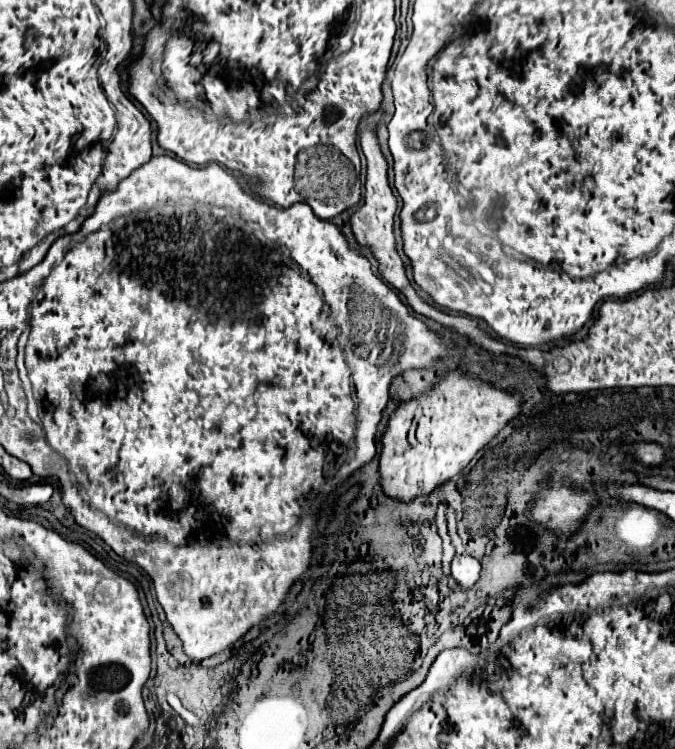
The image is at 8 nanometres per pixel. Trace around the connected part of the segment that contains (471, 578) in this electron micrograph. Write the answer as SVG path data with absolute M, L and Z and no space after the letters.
M468 554L454 556L450 576L456 580L456 584L462 590L470 590L478 582L478 578L480 578L480 562L476 558L468 556Z

